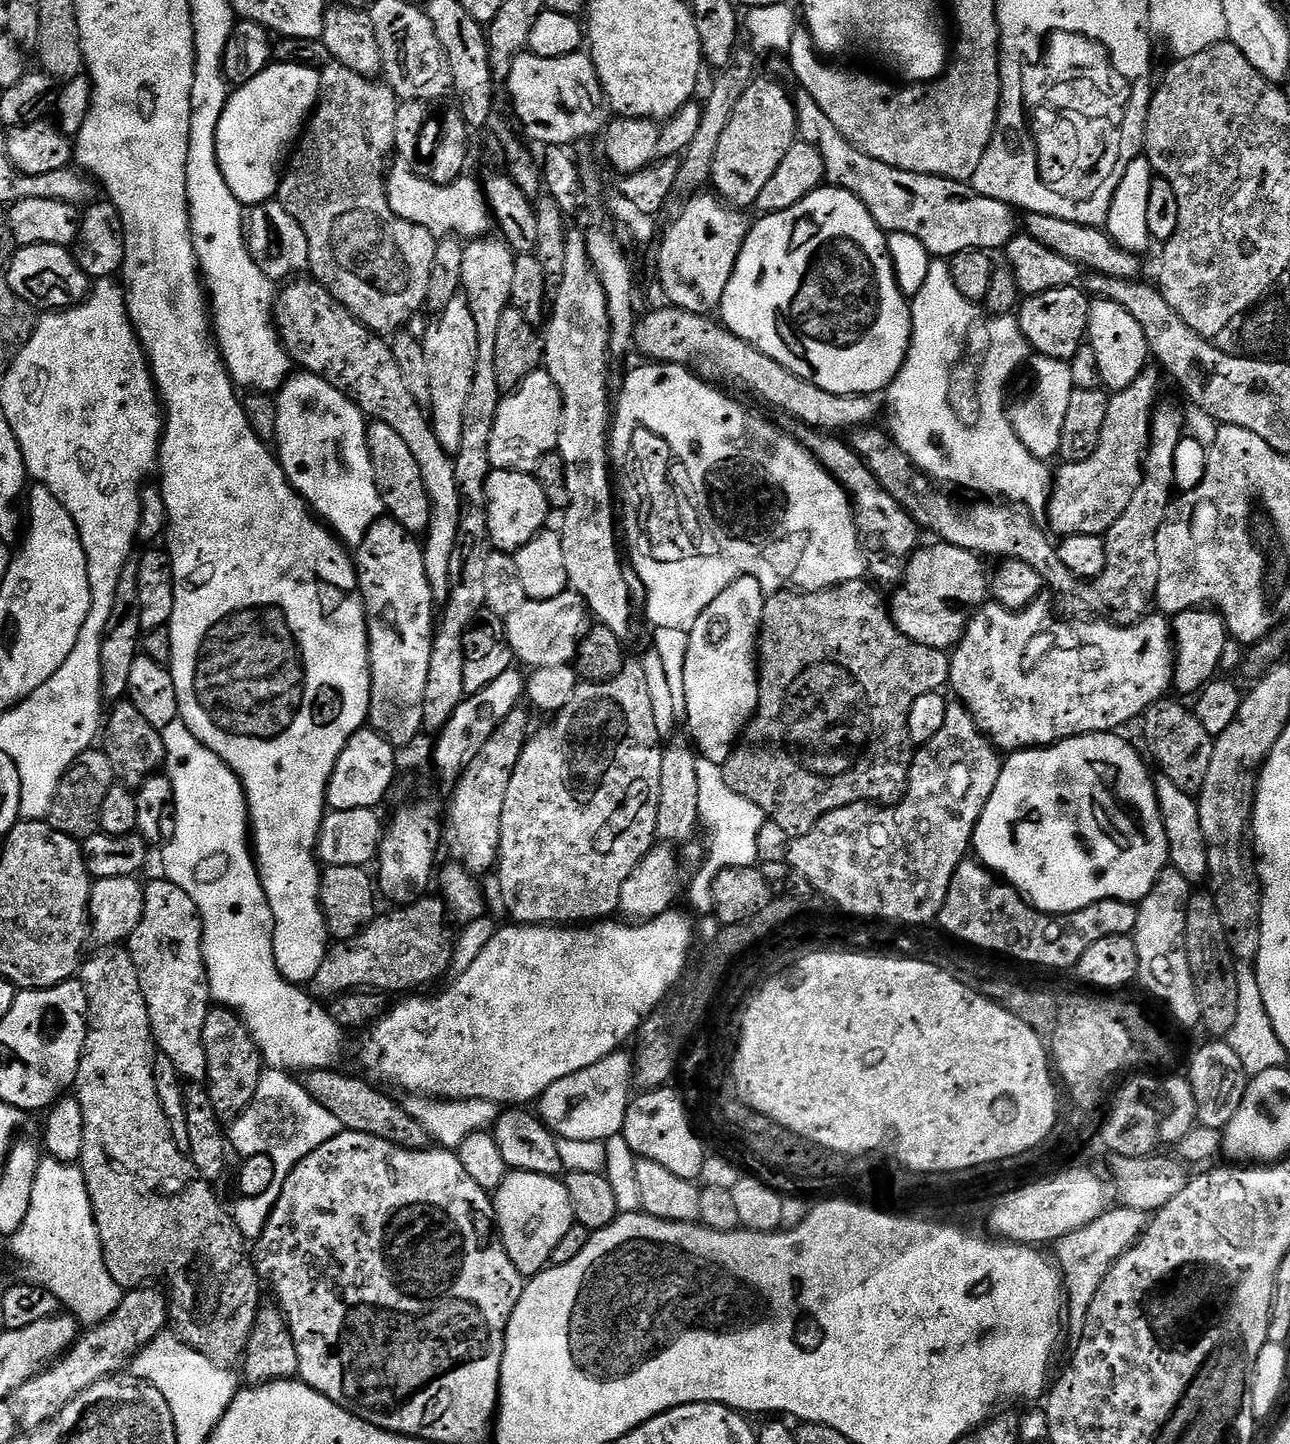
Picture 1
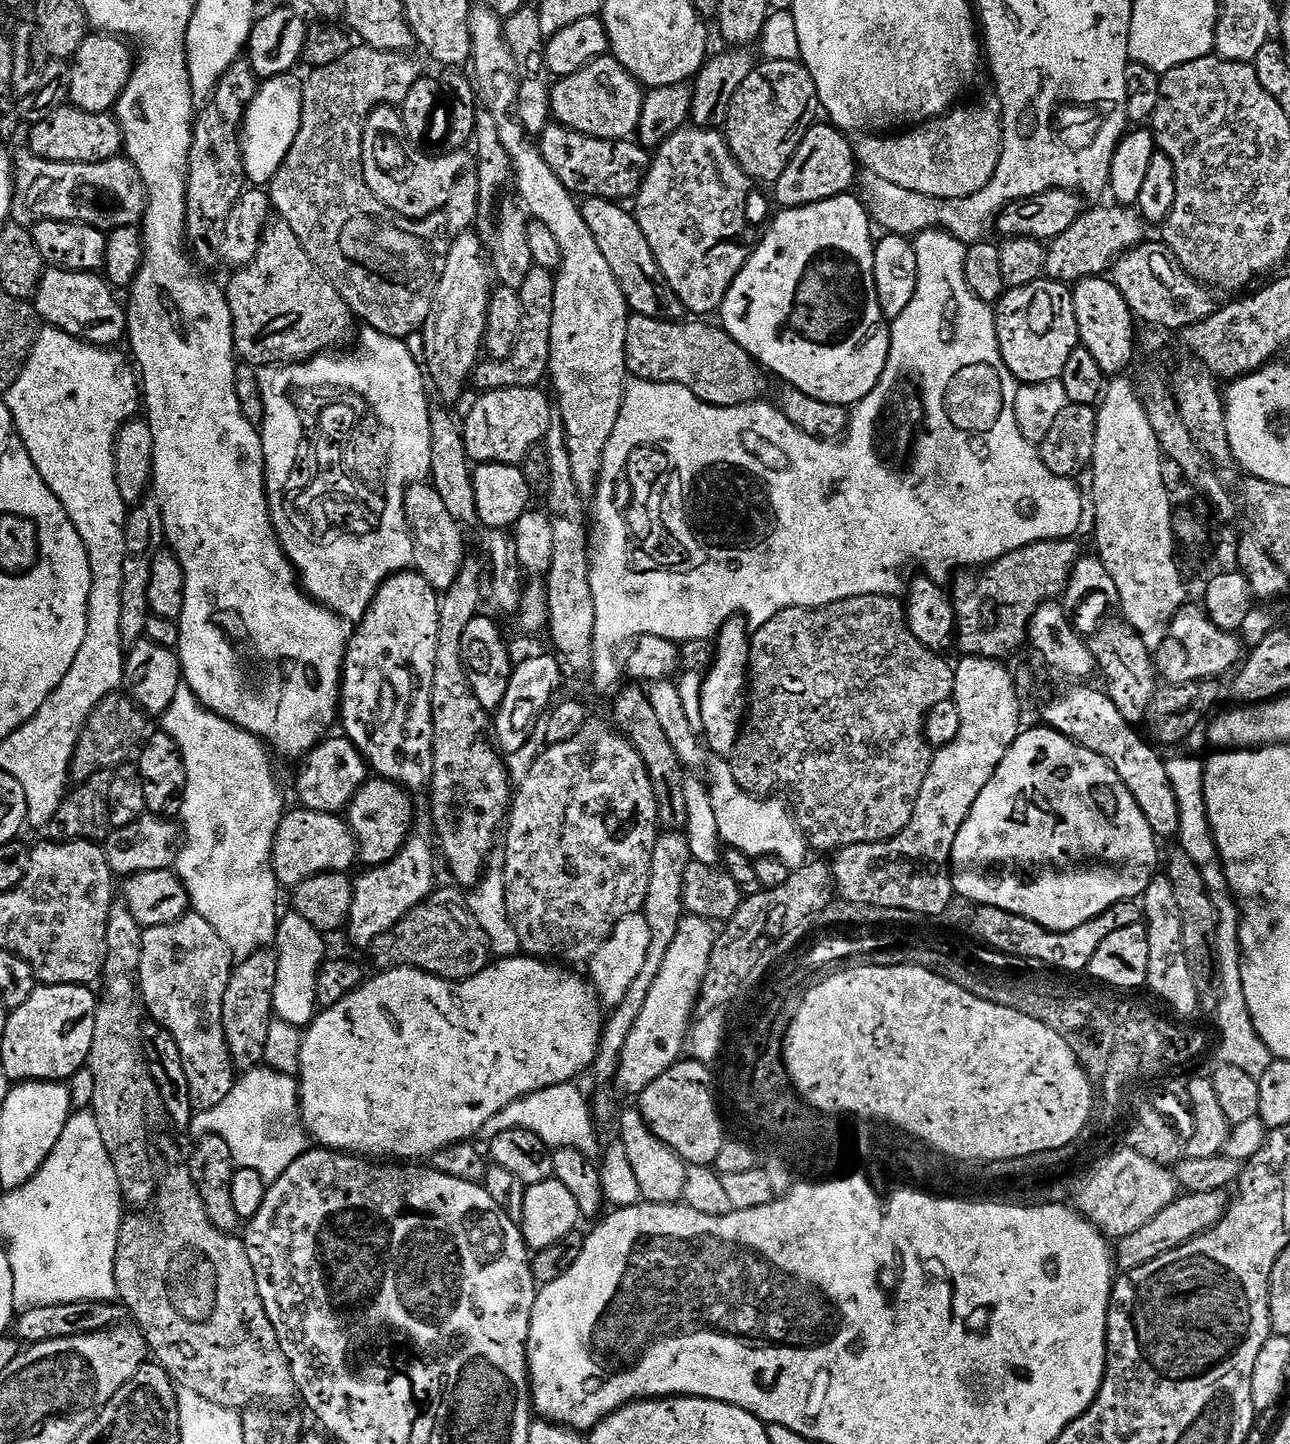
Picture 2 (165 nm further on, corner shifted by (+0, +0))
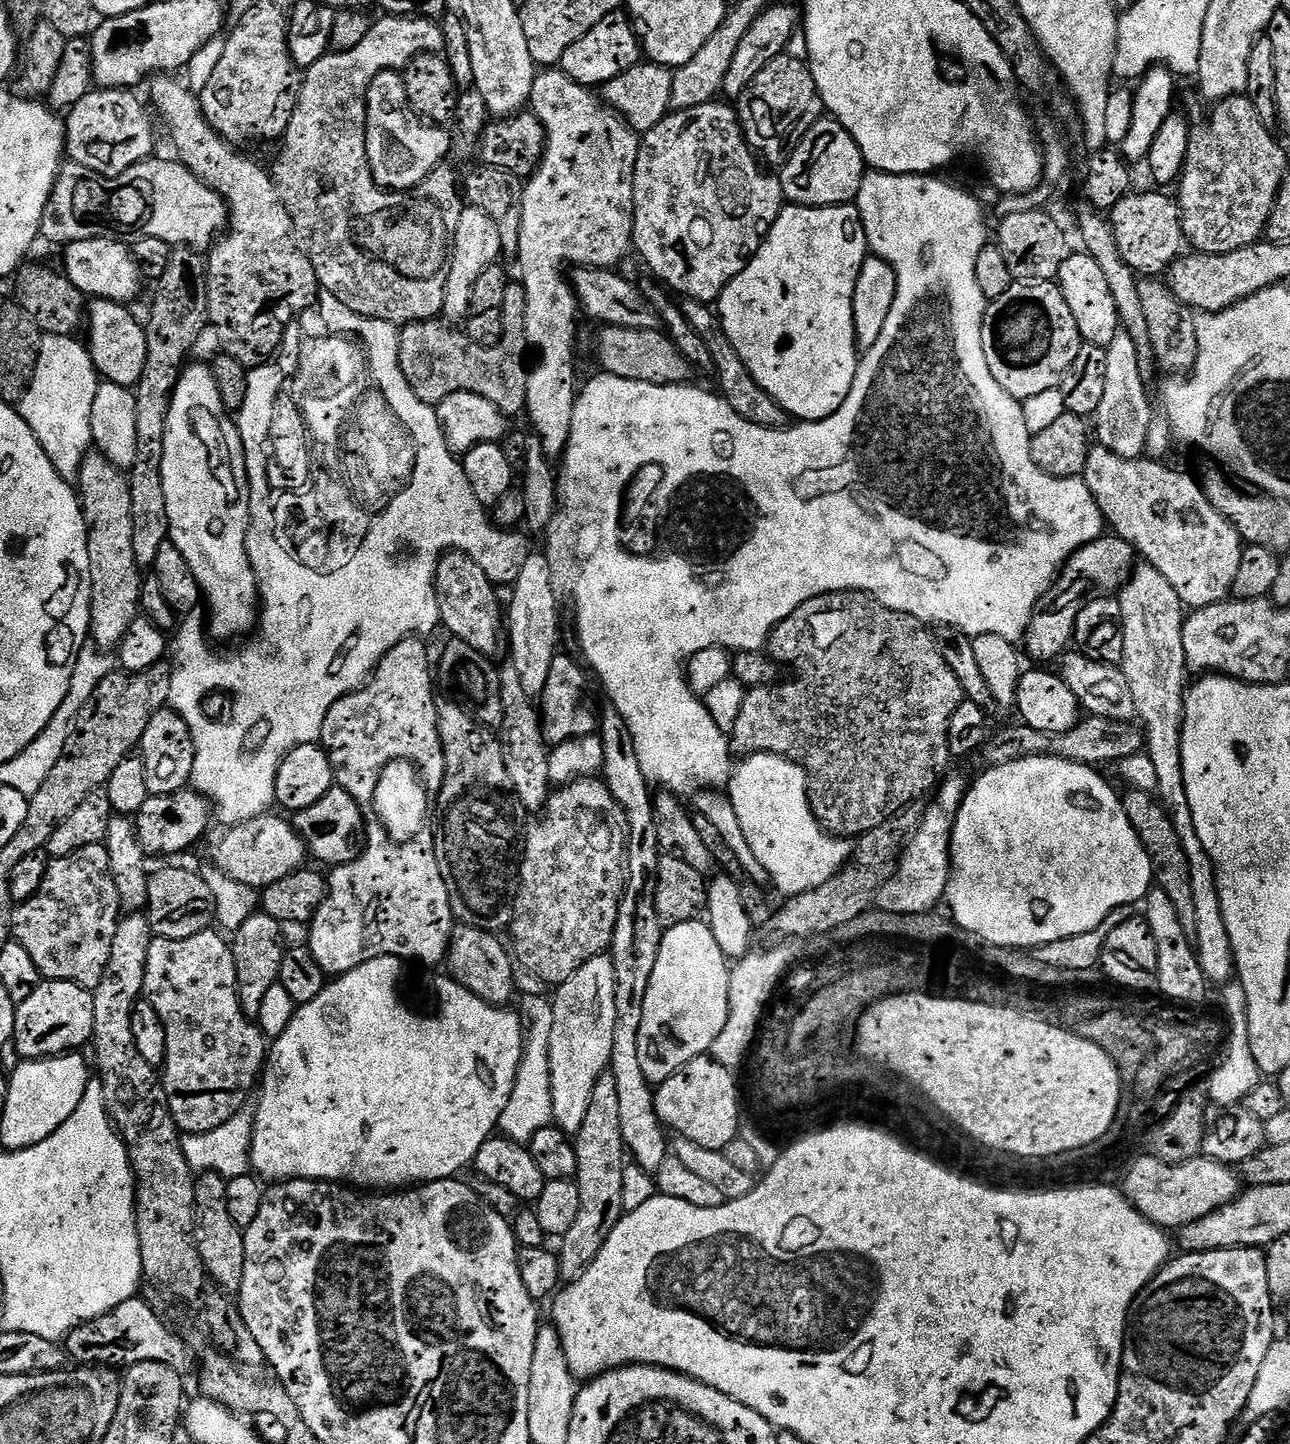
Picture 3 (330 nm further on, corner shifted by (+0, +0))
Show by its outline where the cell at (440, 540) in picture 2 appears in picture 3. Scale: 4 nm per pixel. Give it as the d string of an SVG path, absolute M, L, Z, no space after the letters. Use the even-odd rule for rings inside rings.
M451 551L440 560L436 571L436 597L440 603L440 622L452 631L455 639L474 646L486 657L495 657L500 648L500 639L506 636L506 612L500 608L496 597L497 585L484 573L482 566L474 562L464 552Z

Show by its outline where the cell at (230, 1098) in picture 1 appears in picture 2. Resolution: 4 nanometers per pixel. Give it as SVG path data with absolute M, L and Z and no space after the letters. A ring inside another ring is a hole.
M265 950L248 956L233 967L226 994L222 998L222 1026L226 1046L237 1070L259 1068L264 1064L266 1038L270 1038L270 1026L274 1019L274 982L278 978L278 962L275 951Z

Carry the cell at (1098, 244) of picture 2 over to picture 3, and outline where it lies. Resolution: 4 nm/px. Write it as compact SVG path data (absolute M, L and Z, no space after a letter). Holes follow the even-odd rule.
M1133 191L1124 196L1110 210L1112 233L1122 258L1132 271L1144 278L1156 278L1167 273L1174 261L1181 255L1180 244L1185 243L1180 205L1175 199L1163 196L1163 191Z

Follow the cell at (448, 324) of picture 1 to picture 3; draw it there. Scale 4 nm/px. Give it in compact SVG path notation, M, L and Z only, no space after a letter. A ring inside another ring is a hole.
M464 206L464 209L460 212L460 217L454 220L454 231L450 236L448 281L444 291L444 310L442 313L445 321L467 321L470 302L474 298L474 290L486 269L501 259L501 246L502 243L501 239L498 238L498 227L495 225L495 220L480 208Z

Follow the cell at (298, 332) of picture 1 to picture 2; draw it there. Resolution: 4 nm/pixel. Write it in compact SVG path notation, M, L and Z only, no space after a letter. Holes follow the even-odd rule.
M279 218L269 219L258 254L226 284L236 356L253 366L299 364L336 350L352 332L351 308L306 254L298 234Z

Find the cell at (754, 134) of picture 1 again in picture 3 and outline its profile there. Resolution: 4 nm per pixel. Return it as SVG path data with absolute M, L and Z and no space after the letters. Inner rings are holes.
M786 54L766 65L738 97L738 115L744 137L753 153L764 155L775 166L783 166L792 157L804 135L821 119L824 111L818 86L807 63Z

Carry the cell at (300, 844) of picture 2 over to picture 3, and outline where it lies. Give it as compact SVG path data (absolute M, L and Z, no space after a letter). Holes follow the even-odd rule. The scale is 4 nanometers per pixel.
M265 814L241 824L231 825L225 831L228 833L216 844L219 867L248 888L263 890L266 886L274 886L274 882L305 867L304 839L296 833L296 825L291 819L276 815Z

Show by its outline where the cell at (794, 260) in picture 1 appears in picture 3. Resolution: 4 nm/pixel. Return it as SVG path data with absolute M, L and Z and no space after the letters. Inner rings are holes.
M837 204L835 208L784 206L780 209L780 217L771 221L766 235L760 241L759 250L752 256L752 261L744 267L742 274L738 274L728 283L726 290L720 295L718 315L734 350L738 350L738 358L742 358L754 382L762 386L762 390L766 390L766 394L770 394L770 398L774 398L774 402L778 402L778 406L782 406L782 410L786 410L789 417L797 421L824 420L830 414L834 414L840 409L842 402L846 402L850 394L850 386L854 386L856 369L859 368L862 359L856 347L856 331L854 330L854 286L858 282L858 274L869 252L860 211L852 204Z

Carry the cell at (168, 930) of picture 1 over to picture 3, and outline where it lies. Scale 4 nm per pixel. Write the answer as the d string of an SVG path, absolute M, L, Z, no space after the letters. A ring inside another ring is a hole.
M209 930L194 934L194 938L156 938L146 954L143 995L150 1006L158 1010L158 1018L162 1018L162 1026L166 1030L162 1069L166 1102L177 1128L189 1136L201 1136L210 1130L218 1130L218 1126L230 1122L234 1114L245 1111L247 1104L244 1103L252 1087L255 1084L257 1087L266 1063L266 1037L259 1023L253 1022L242 1010L232 945L219 934L219 931Z

